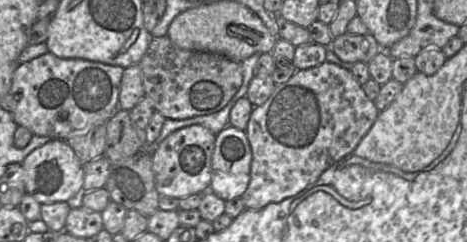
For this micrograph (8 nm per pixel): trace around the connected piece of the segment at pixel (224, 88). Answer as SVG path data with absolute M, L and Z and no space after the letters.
M167 35L151 39L139 66L145 96L152 99L155 111L166 119L183 120L216 113L227 105L243 83L241 62L217 53L179 48Z

